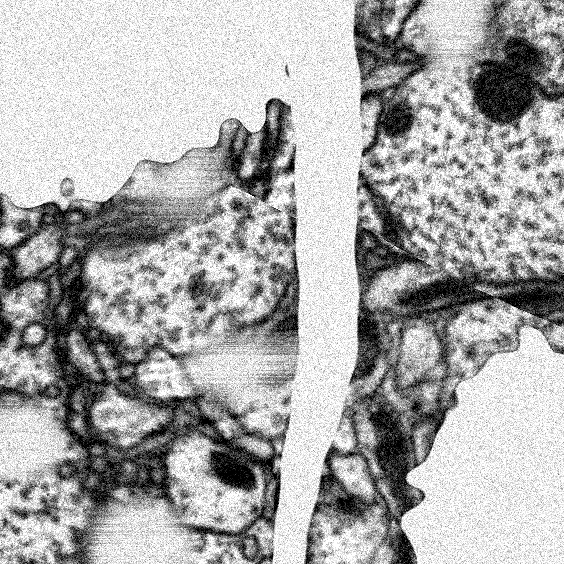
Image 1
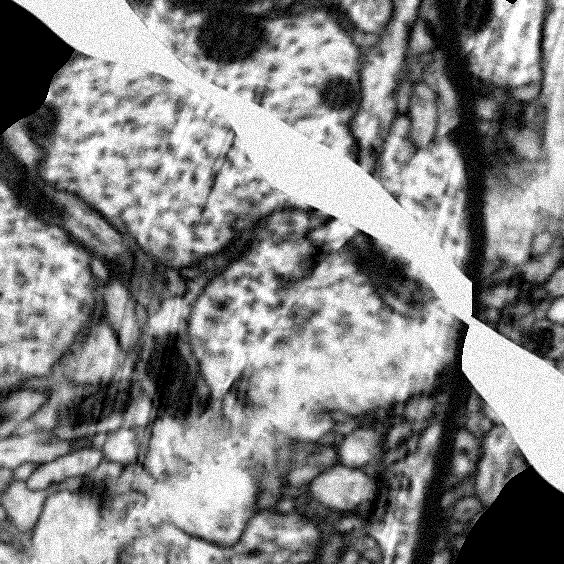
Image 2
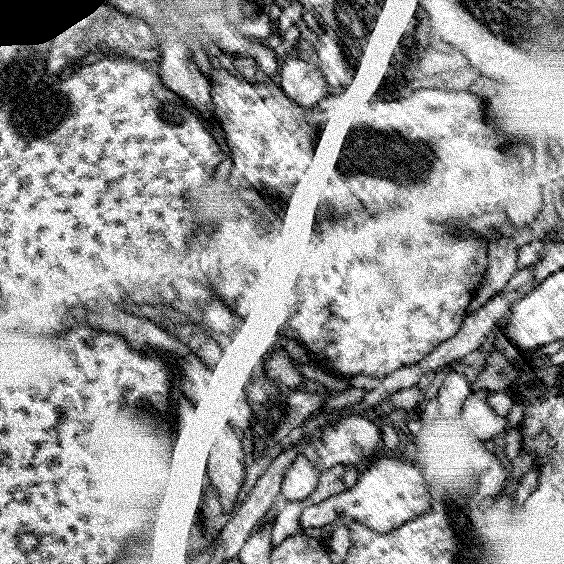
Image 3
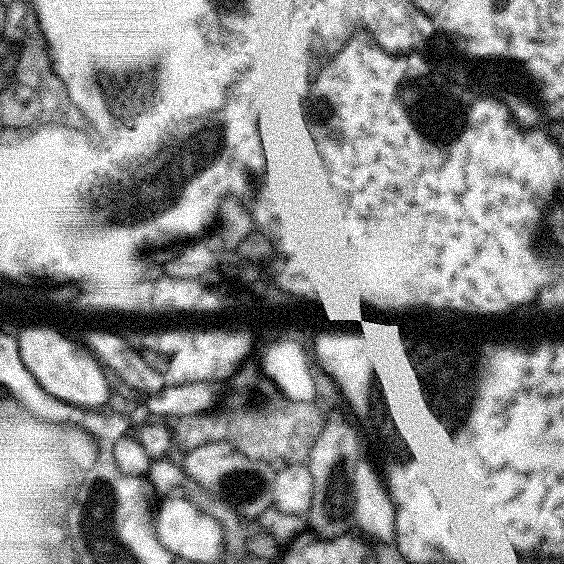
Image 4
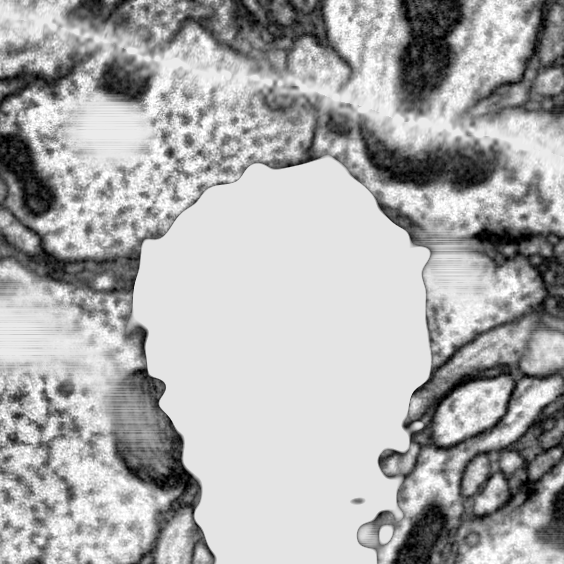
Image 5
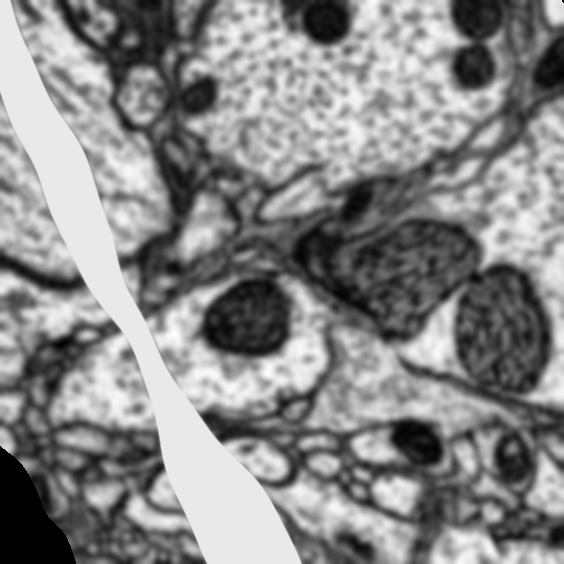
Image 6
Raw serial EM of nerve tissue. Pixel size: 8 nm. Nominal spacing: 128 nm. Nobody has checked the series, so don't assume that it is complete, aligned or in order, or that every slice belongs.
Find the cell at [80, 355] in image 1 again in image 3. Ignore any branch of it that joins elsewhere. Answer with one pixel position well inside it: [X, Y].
[451, 400]

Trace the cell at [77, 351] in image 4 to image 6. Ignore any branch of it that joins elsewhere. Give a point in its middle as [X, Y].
[251, 458]

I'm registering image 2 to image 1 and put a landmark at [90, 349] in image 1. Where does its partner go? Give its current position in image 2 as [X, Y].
[385, 418]

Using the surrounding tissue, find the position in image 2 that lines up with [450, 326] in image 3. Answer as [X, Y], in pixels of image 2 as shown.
[386, 405]

